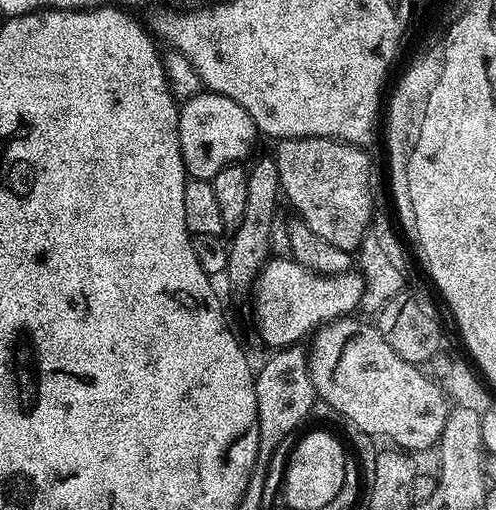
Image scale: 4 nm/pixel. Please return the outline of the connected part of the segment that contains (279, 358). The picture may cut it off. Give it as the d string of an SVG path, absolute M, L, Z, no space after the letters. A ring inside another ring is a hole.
M292 345L278 349L254 377L256 412L259 415L259 446L256 460L261 466L273 466L277 446L304 420L316 403L316 390L309 379L309 367L305 361L304 349Z

